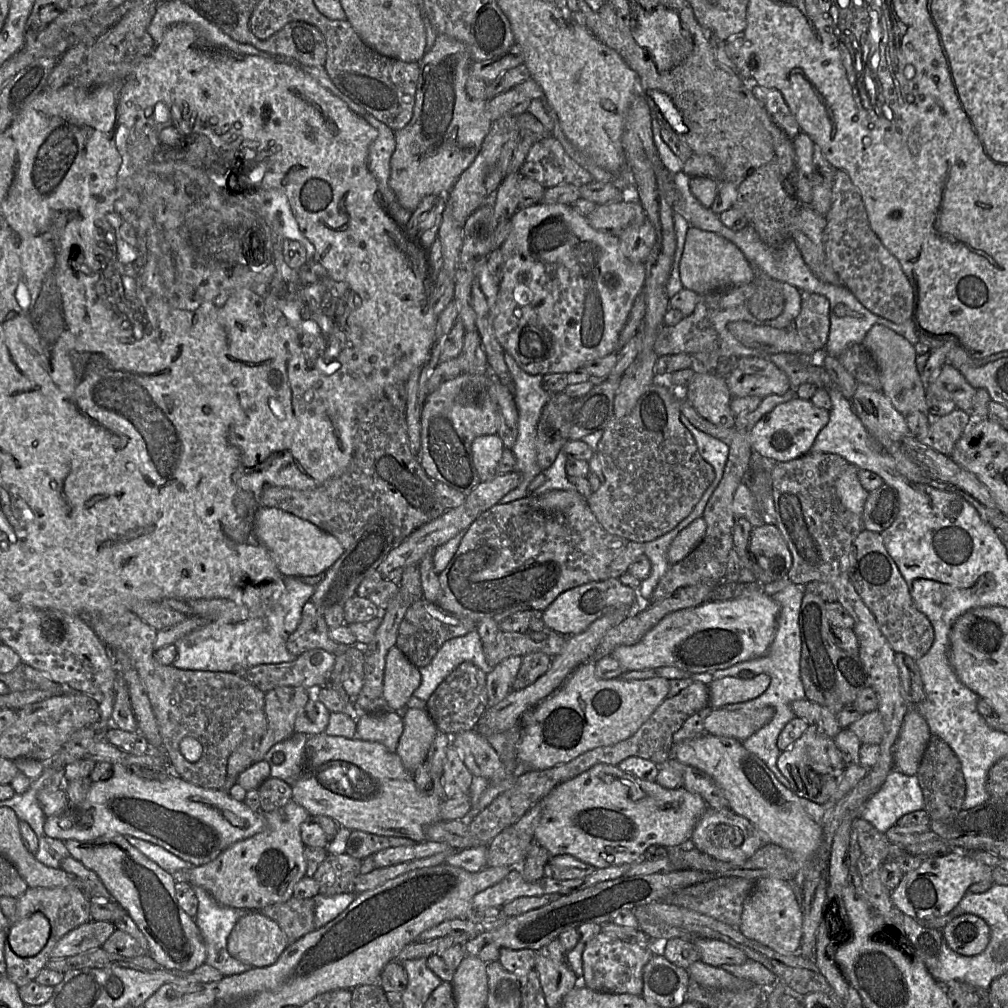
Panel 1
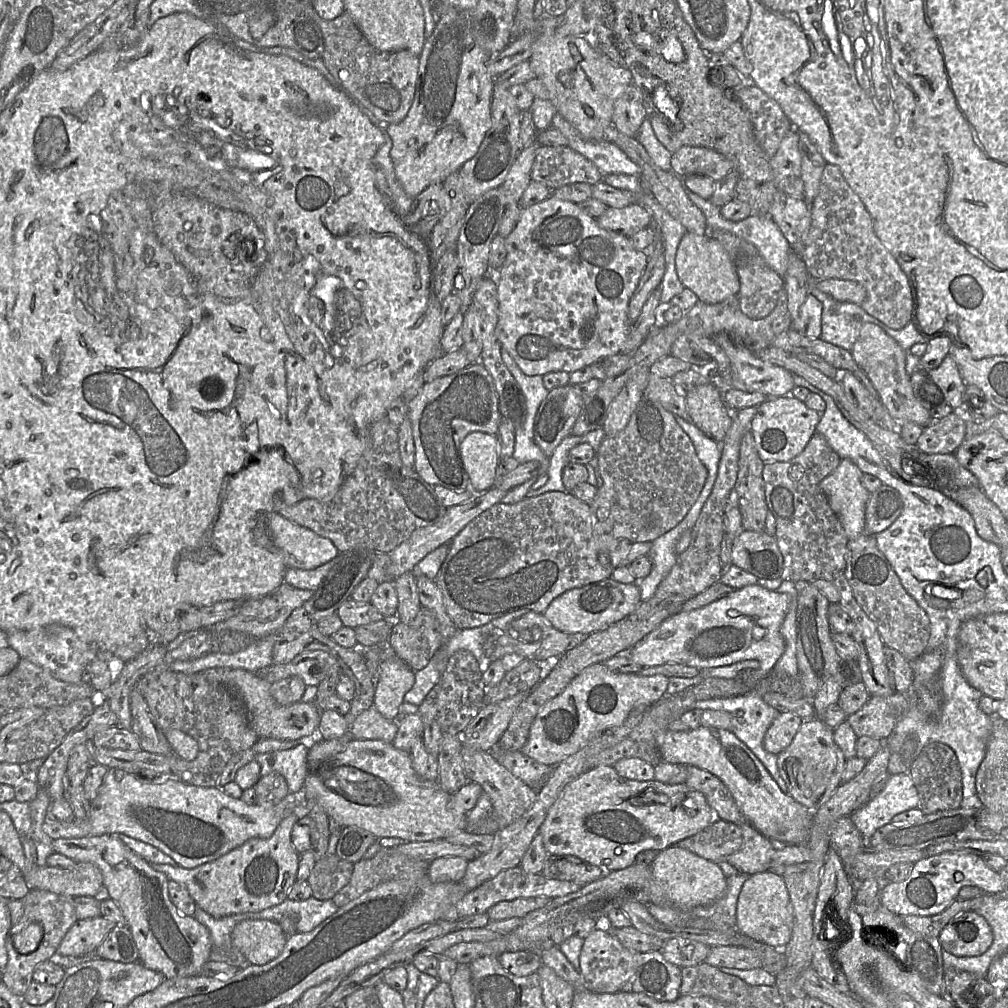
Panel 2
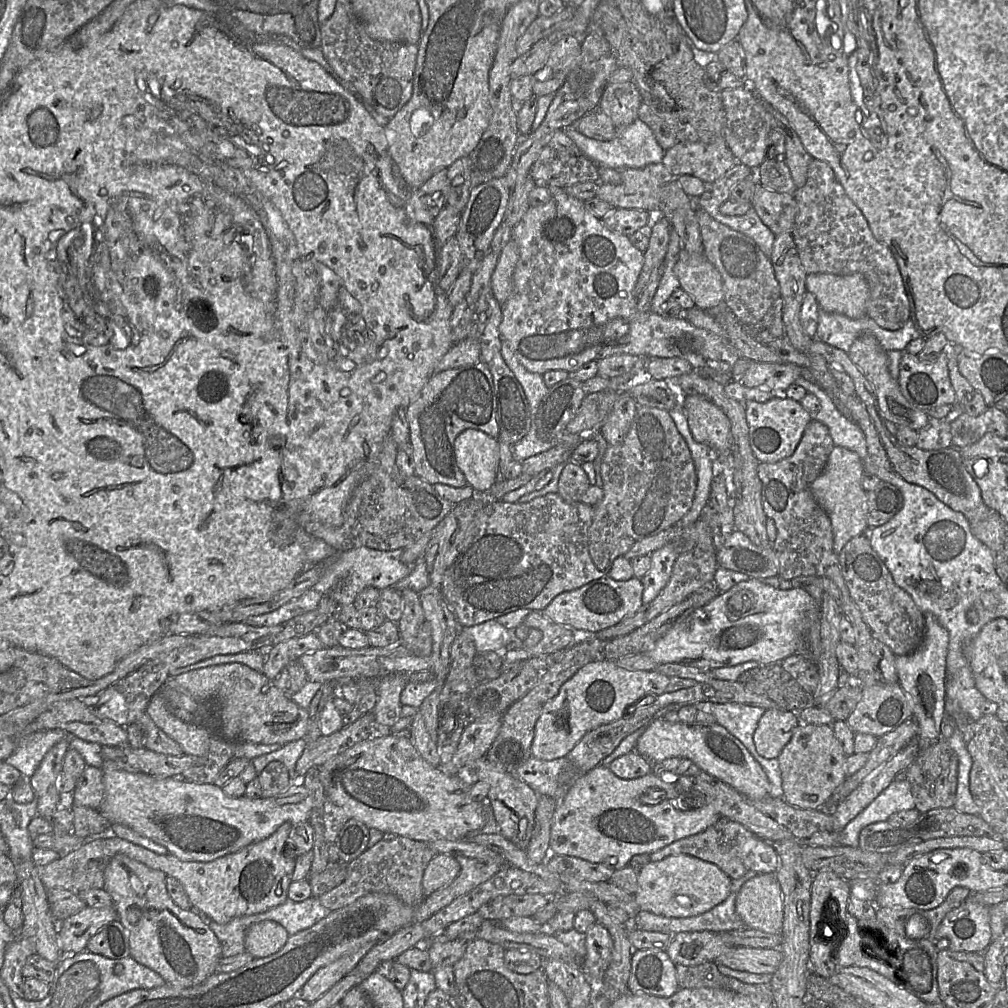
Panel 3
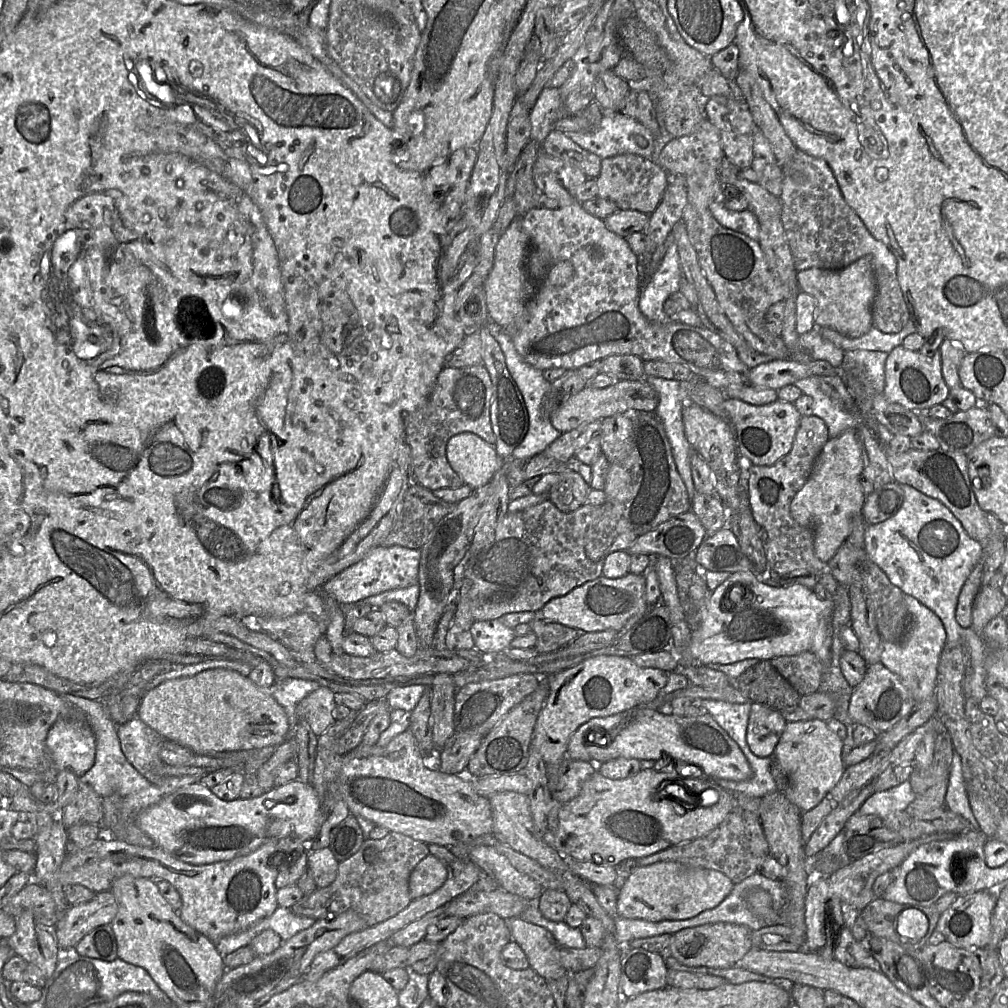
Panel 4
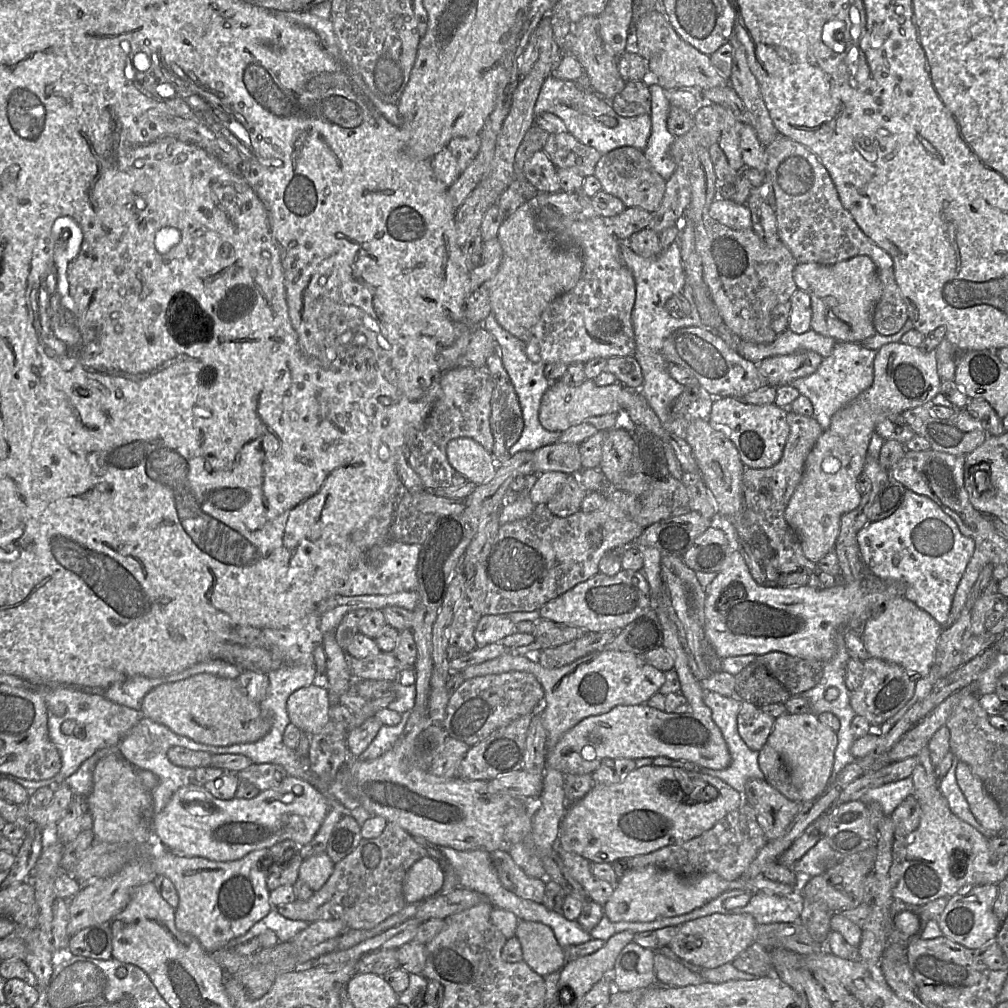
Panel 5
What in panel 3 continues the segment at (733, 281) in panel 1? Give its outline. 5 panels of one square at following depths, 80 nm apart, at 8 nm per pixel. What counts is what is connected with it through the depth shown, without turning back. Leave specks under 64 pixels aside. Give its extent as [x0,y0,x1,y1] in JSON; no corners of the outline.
[674,249,724,311]

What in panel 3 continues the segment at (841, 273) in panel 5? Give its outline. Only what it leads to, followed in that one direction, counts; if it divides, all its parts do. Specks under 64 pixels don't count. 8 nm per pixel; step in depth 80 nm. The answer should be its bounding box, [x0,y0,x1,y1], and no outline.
[806,273,869,319]

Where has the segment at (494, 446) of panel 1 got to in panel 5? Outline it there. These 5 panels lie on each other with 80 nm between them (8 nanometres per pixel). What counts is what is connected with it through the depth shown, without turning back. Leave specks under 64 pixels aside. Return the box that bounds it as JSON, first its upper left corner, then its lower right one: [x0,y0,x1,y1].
[446,437,497,485]

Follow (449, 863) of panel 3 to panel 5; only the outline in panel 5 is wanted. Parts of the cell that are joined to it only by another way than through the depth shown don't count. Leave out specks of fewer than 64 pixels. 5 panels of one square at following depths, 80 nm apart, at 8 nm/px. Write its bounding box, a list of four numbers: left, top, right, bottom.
[403,855,444,903]

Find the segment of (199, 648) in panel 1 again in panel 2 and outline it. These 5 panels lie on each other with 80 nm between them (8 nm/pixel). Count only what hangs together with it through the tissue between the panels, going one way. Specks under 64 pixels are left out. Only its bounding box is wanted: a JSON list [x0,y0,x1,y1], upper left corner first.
[170,581,314,674]

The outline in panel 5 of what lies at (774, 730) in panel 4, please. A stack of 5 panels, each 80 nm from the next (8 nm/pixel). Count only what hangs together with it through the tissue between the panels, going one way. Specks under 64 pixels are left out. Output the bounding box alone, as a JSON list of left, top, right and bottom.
[737,702,775,752]

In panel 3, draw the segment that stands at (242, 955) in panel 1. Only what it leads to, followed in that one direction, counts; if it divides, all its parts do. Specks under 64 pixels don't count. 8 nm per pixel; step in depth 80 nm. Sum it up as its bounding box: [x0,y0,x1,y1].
[246,920,289,958]

